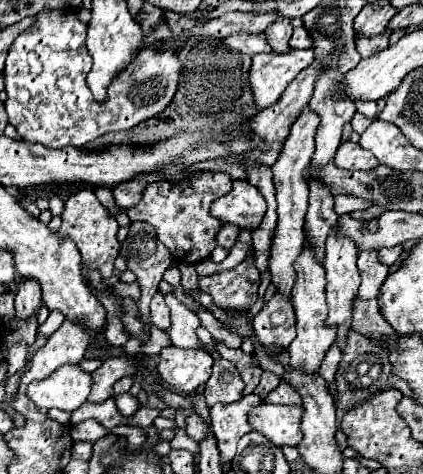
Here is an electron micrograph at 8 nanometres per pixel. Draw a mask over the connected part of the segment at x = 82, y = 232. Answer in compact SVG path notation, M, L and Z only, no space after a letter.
M81 190L77 194L73 194L67 202L65 202L65 210L61 214L61 228L59 228L59 238L71 238L79 252L81 252L81 260L83 260L83 268L85 270L97 270L103 278L109 278L113 272L113 262L119 256L119 240L117 240L117 230L119 224L113 216L107 214L107 210L101 206L101 202L97 200L93 190Z

